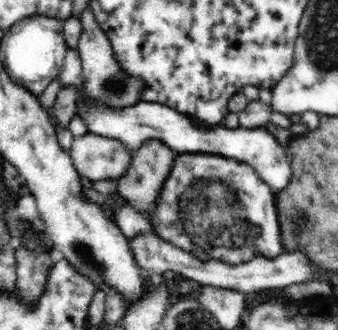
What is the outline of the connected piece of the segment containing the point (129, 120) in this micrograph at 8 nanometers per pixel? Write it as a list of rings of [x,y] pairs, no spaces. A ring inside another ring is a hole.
[[[68,47],[64,56],[63,66],[58,74],[59,83],[75,85],[77,87],[77,113],[87,127],[87,132],[103,137],[115,138],[125,146],[127,153],[134,152],[145,142],[157,139],[176,153],[209,153],[217,154],[234,161],[243,162],[255,171],[259,178],[275,192],[283,190],[291,180],[292,169],[289,157],[284,147],[266,127],[245,129],[241,126],[236,129],[225,128],[221,124],[207,126],[187,117],[179,111],[157,102],[139,101],[135,106],[127,108],[109,108],[102,104],[86,102],[82,96],[82,64],[78,49]]]

